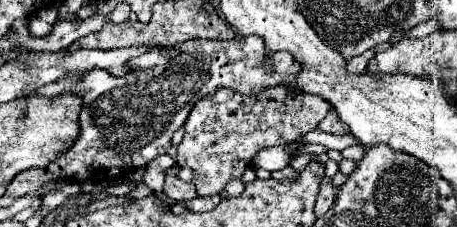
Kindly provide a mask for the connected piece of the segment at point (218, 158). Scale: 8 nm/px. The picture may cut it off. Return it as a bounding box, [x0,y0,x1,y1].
[176,87,330,195]

